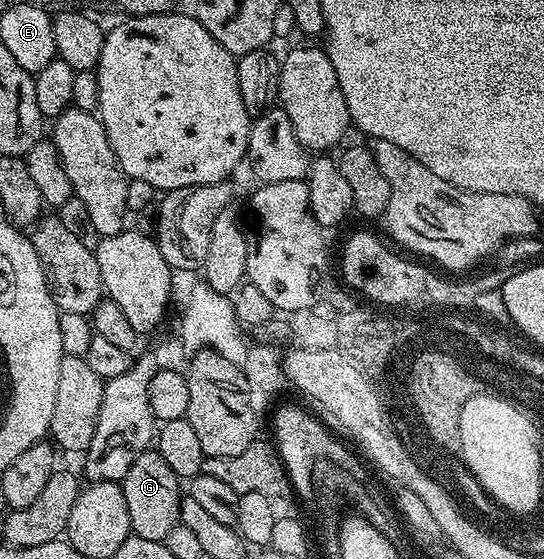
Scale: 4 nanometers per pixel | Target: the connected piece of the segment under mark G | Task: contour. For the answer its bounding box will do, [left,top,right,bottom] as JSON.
[120,449,182,543]

